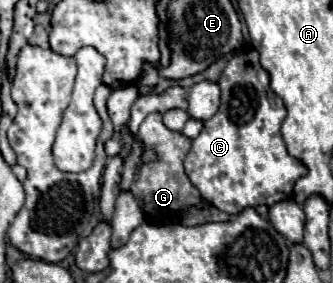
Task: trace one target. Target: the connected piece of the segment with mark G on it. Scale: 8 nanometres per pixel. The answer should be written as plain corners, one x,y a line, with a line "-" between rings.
150,114
140,126
138,138
142,140
144,146
148,146
152,152
156,152
156,160
148,162
140,168
138,180
132,184
130,192
138,200
146,222
152,224
162,224
162,222
180,222
186,226
196,226
204,222
226,222
232,220
230,214
220,212
214,208
210,202
206,202
200,192
192,186
192,182
184,174
184,158
192,146
192,140
186,138
182,132
174,132
164,126
160,114

